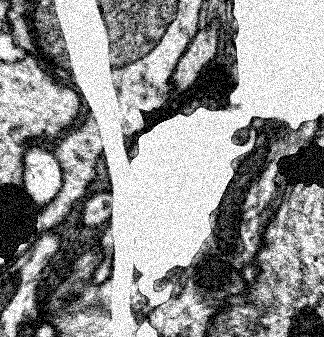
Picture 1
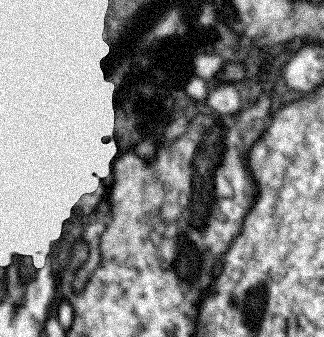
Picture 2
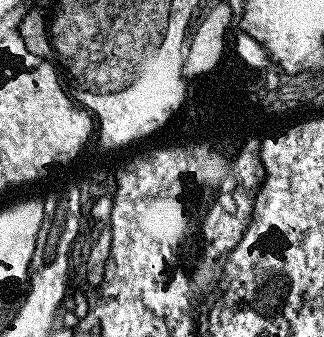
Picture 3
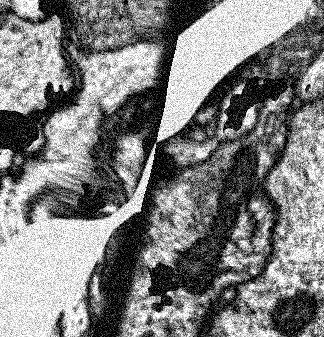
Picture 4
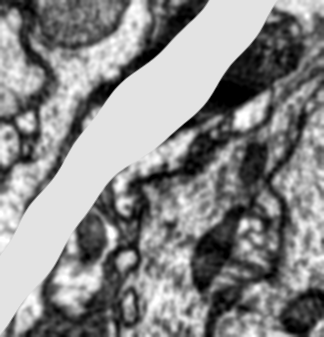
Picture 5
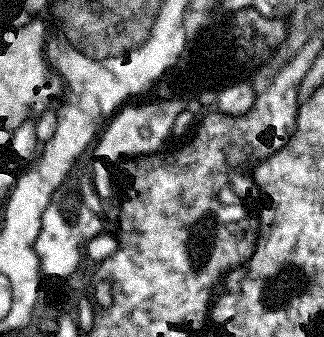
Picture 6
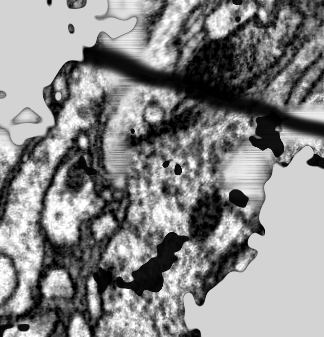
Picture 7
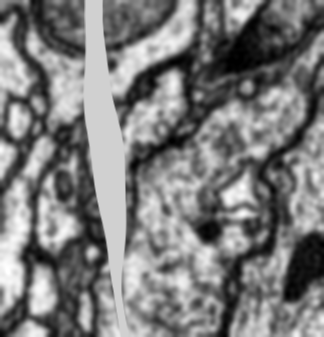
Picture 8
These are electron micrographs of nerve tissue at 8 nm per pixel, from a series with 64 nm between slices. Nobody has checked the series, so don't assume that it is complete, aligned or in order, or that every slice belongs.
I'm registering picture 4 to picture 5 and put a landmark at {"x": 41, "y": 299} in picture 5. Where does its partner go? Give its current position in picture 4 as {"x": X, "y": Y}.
{"x": 88, "y": 308}

